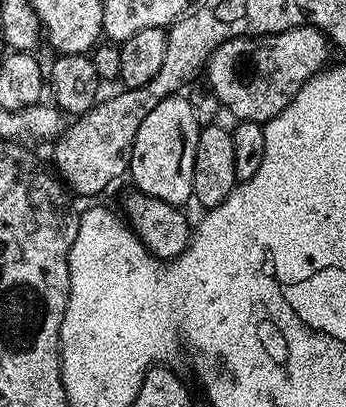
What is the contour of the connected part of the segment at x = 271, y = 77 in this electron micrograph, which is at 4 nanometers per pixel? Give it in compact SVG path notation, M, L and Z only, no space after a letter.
M301 26L284 33L273 34L267 41L269 43L257 43L251 38L228 40L215 49L205 64L207 86L219 98L221 104L237 116L237 120L267 123L271 118L279 118L287 110L293 94L327 64L325 61L328 57L328 45L330 46L329 38L312 26Z

